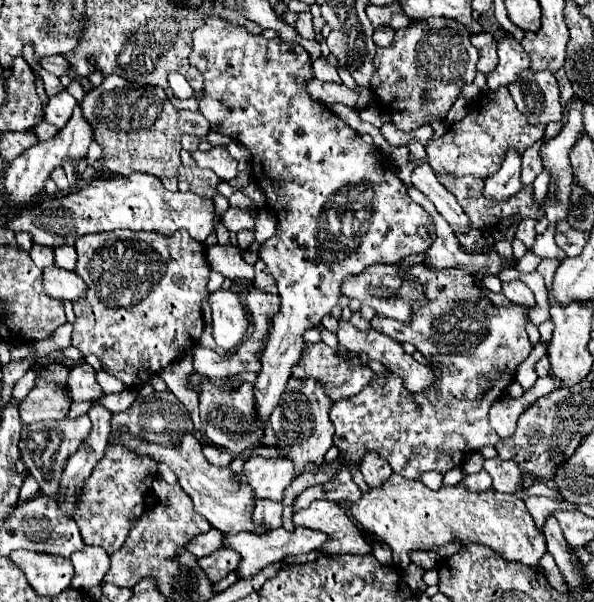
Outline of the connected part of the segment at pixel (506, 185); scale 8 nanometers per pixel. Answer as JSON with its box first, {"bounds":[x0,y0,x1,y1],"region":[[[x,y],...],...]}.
{"bounds":[484,150,522,202],"region":[[[514,150],[508,152],[508,156],[504,158],[504,164],[496,172],[496,176],[486,178],[484,198],[504,202],[522,190],[522,184],[520,184],[520,164],[522,162],[520,160],[522,160],[522,156],[518,152],[514,152]]]}

